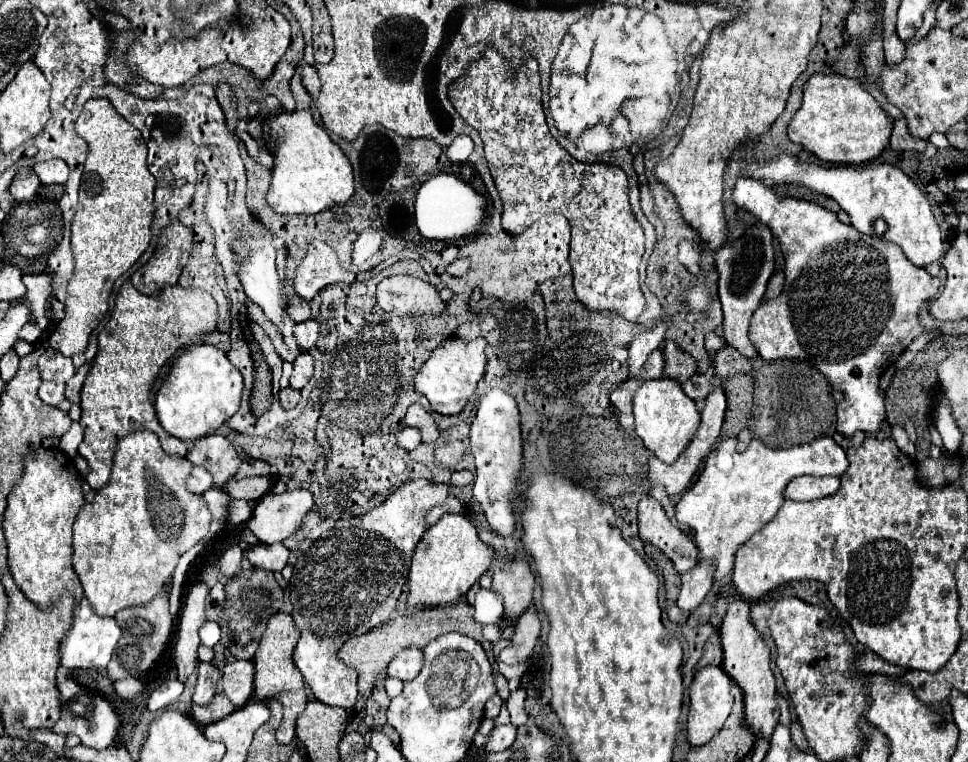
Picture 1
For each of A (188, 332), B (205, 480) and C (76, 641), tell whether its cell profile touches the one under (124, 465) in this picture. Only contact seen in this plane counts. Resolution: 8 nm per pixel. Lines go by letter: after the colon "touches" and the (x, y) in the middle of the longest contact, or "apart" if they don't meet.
A: touches (128, 434)
B: touches (187, 487)
C: touches (94, 610)

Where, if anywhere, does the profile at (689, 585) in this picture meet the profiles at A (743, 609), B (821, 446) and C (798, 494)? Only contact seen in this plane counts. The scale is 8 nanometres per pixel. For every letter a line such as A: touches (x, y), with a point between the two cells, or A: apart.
A: apart
B: touches (714, 569)
C: apart

